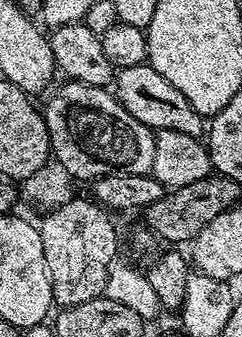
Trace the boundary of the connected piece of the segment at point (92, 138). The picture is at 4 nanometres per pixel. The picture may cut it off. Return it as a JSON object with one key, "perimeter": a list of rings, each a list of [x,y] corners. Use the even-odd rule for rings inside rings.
{"perimeter":[[[65,80],[64,86],[42,105],[51,156],[77,181],[91,182],[108,173],[151,174],[153,130],[148,129],[107,88]]]}

